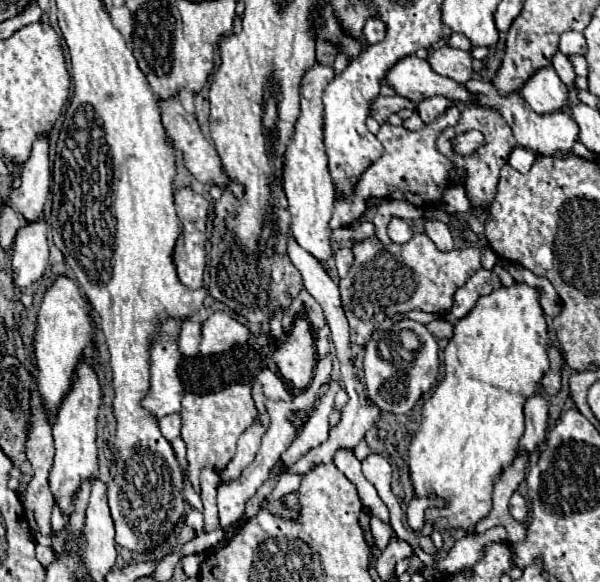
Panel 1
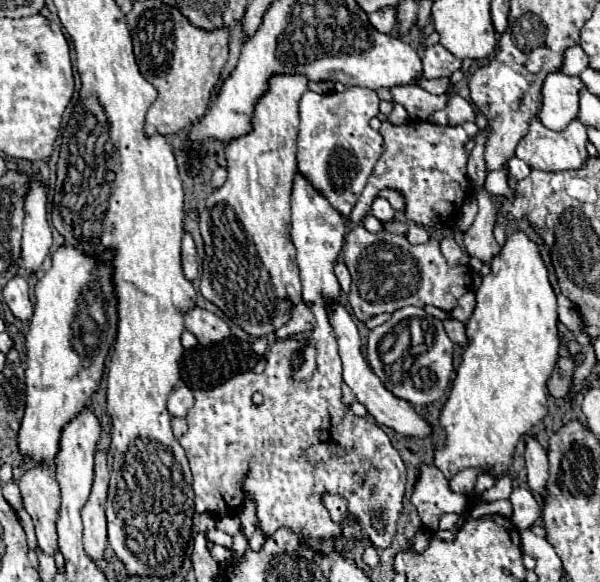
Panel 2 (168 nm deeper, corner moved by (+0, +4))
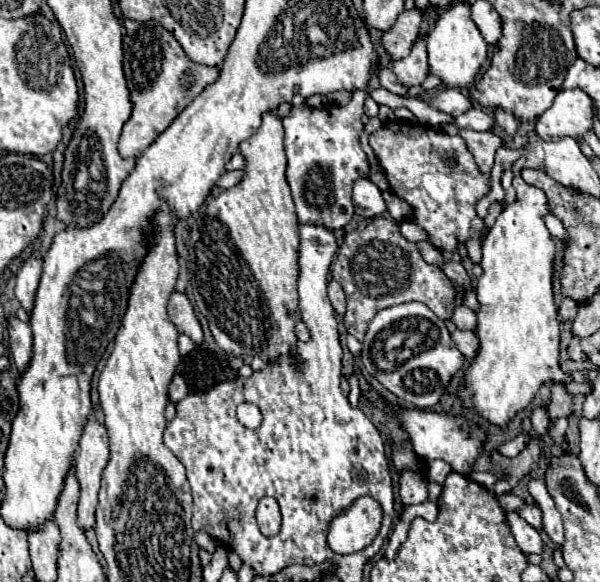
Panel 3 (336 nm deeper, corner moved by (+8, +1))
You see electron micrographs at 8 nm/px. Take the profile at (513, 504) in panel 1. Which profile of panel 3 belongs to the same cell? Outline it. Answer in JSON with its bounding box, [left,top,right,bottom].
[519,505,543,531]

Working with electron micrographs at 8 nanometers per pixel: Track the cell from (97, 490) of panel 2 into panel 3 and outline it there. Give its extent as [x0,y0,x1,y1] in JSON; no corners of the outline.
[75,419,111,529]

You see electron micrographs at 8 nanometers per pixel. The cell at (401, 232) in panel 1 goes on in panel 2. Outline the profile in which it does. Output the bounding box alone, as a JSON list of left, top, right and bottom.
[371,198,395,222]

